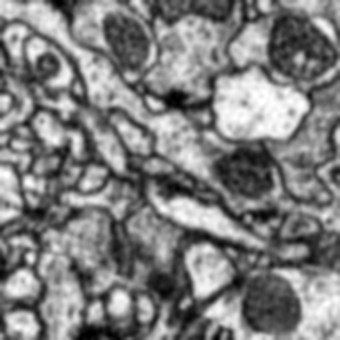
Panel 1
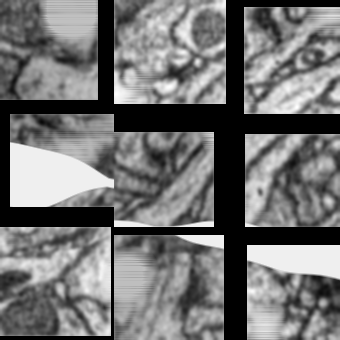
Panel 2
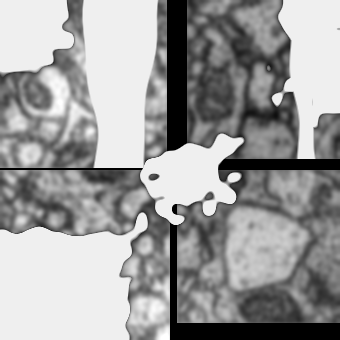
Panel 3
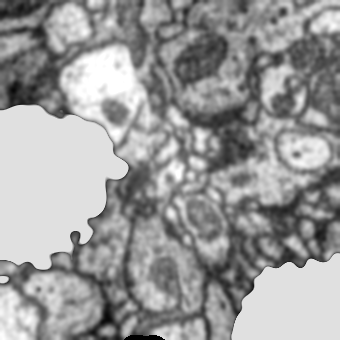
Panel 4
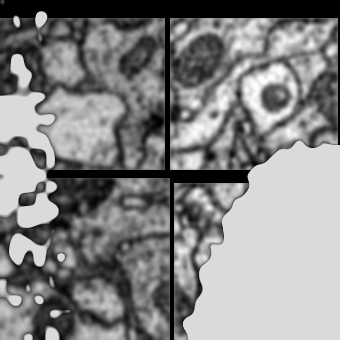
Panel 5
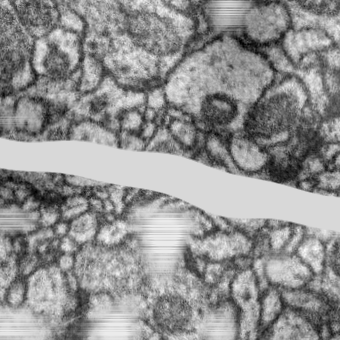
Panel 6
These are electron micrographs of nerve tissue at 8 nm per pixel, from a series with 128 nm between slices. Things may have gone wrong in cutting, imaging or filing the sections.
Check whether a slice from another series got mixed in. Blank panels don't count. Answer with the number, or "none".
none

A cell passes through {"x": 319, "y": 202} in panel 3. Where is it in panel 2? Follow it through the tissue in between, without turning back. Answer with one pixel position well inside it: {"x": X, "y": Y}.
{"x": 27, "y": 19}

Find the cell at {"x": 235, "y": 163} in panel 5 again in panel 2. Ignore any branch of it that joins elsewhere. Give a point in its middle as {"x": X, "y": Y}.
{"x": 308, "y": 211}

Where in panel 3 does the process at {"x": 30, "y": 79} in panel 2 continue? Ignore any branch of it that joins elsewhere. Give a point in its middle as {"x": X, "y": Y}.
{"x": 260, "y": 247}

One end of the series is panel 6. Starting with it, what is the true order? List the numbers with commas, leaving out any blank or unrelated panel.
6, 4, 3, 5, 1, 2

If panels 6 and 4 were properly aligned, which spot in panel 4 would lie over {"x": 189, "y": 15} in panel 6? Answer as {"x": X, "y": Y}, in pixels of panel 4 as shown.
{"x": 154, "y": 41}

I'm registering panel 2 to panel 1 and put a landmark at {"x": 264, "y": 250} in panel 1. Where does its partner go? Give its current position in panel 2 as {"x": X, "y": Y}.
{"x": 37, "y": 273}

